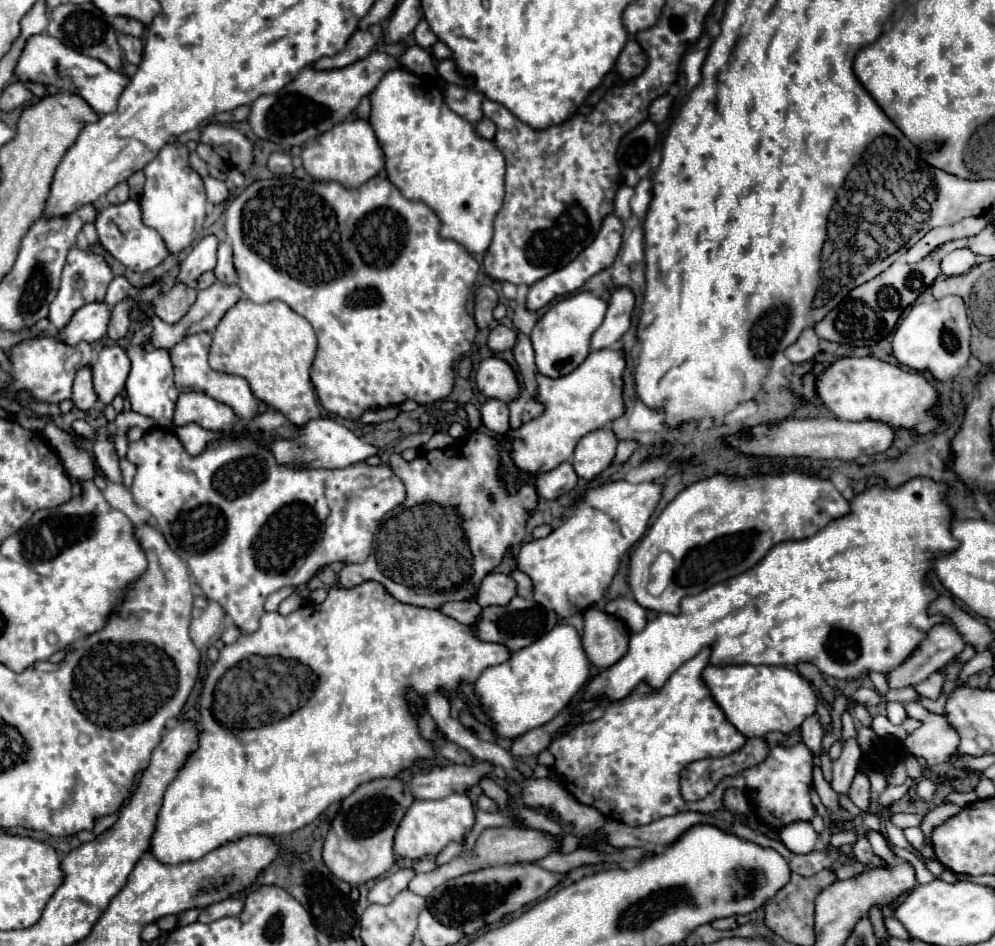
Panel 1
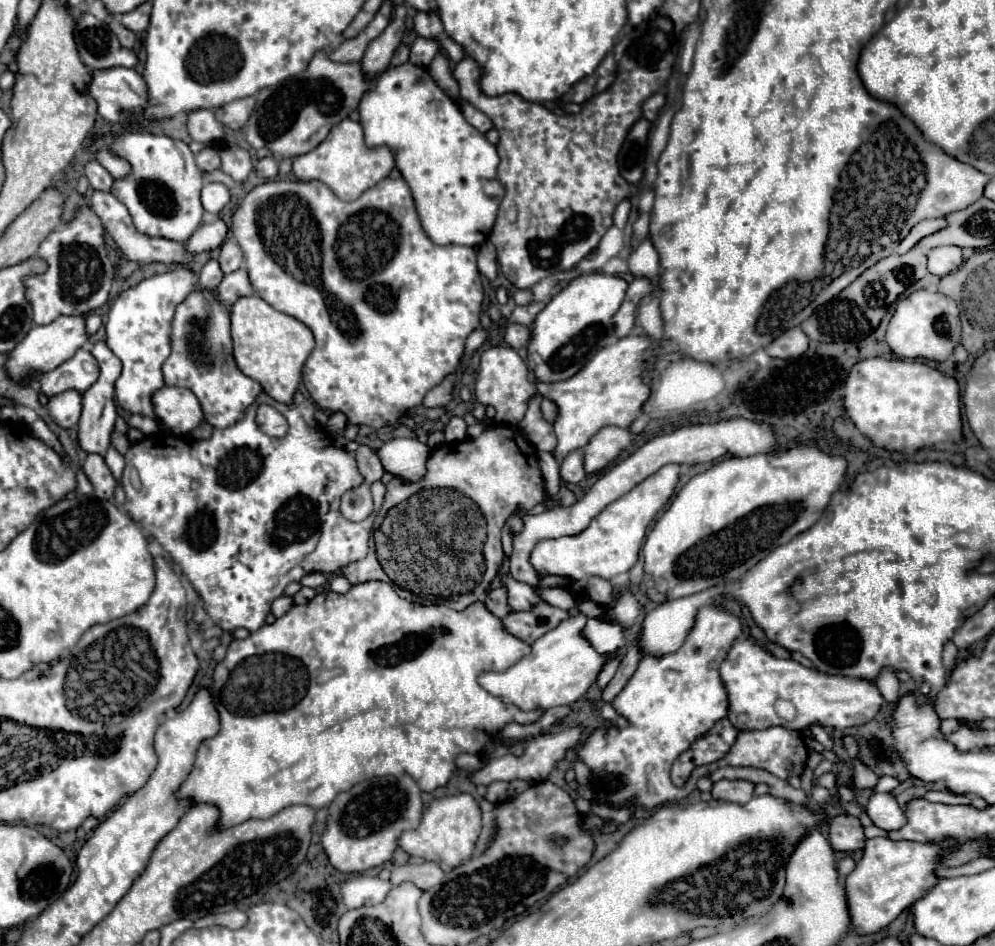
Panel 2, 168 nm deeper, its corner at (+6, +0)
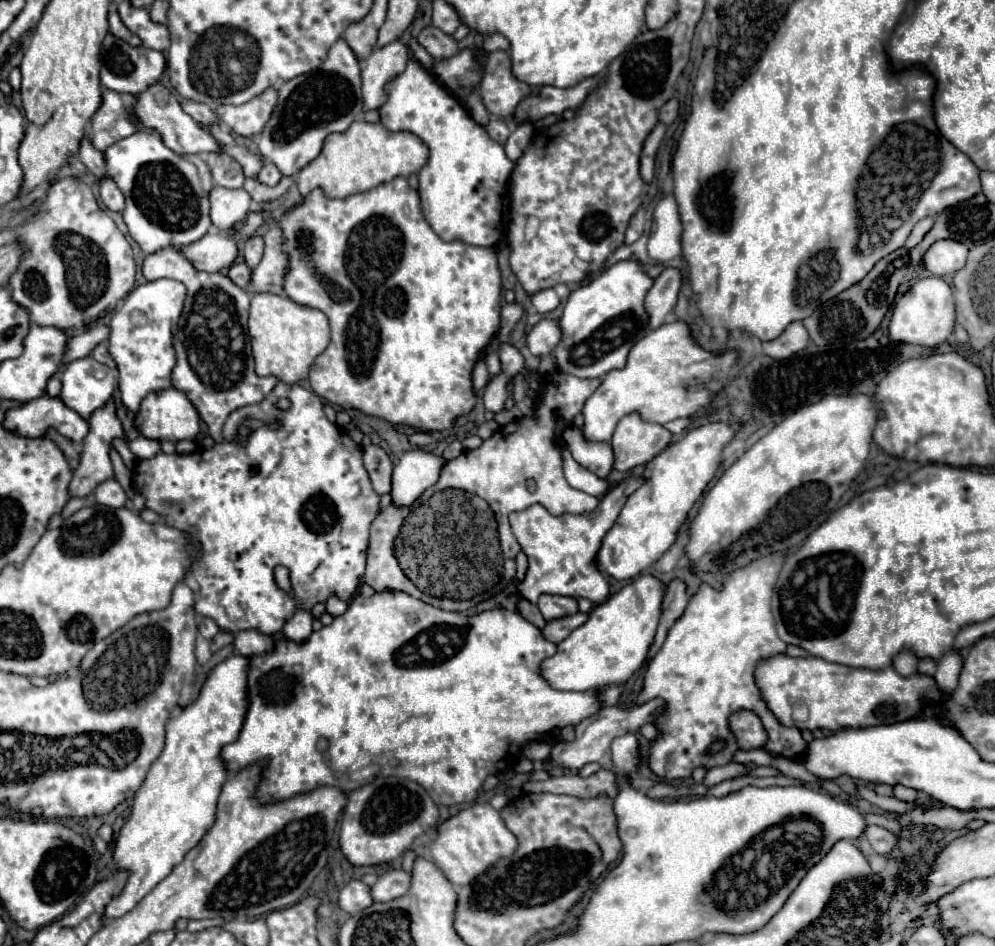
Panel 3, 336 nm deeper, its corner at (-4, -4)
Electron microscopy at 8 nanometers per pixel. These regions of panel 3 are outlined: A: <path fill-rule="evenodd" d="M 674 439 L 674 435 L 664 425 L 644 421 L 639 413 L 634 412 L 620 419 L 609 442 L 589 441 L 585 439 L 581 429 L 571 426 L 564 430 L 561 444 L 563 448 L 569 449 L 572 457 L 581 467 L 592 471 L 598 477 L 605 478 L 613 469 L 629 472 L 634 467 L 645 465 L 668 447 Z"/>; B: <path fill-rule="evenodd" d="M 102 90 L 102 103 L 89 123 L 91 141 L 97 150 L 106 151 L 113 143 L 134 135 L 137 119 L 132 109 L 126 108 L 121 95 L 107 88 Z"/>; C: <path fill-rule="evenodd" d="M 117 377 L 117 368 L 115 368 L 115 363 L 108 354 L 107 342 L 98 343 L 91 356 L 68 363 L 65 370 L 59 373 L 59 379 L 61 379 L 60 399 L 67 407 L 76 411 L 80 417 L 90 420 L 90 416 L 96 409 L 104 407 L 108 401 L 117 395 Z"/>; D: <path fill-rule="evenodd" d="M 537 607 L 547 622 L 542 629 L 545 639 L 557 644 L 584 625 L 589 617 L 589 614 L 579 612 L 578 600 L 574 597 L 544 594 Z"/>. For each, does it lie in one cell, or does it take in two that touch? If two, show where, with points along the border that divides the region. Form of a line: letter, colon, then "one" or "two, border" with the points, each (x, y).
A: two, border (609, 442), (612, 447), (613, 468)
B: one
C: two, border (91, 356), (104, 365), (114, 367)
D: two, border (579, 612), (554, 618), (547, 622)

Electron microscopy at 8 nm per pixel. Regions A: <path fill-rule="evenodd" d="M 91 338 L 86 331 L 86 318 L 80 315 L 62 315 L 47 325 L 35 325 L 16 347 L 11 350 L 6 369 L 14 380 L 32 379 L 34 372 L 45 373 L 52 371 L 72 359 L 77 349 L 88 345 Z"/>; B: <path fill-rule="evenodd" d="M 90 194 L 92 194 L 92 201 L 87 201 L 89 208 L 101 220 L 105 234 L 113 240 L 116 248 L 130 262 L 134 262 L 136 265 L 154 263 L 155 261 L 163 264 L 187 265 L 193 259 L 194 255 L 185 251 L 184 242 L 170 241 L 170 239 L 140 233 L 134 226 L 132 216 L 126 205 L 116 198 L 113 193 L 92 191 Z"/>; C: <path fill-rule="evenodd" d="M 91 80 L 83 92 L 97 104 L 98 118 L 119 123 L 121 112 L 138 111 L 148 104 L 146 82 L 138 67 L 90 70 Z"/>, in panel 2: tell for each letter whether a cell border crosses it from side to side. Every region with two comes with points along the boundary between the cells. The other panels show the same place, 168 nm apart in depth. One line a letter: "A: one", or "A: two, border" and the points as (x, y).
A: one
B: one
C: one

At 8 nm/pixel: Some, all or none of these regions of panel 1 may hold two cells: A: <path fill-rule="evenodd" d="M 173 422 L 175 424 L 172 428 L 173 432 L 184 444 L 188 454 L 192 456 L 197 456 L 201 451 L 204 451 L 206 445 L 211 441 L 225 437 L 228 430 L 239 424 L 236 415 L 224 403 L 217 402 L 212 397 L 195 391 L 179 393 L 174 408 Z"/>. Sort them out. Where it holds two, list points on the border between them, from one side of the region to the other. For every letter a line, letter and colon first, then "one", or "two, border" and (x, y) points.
A: two, border (175, 426), (193, 422), (205, 429), (225, 433)

